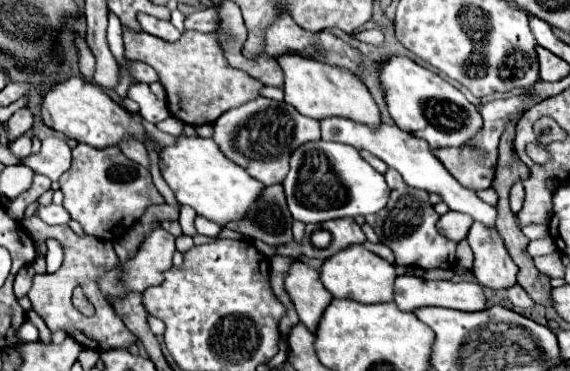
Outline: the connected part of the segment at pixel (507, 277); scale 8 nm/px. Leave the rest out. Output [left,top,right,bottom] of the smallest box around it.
[466,223,518,289]

